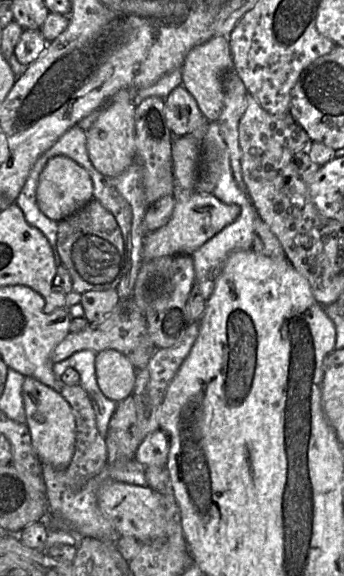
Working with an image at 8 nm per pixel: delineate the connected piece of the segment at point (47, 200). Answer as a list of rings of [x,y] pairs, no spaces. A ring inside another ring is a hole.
[[[63,155],[48,160],[39,176],[36,189],[38,207],[48,218],[59,222],[84,207],[93,198],[92,179],[82,166]]]

